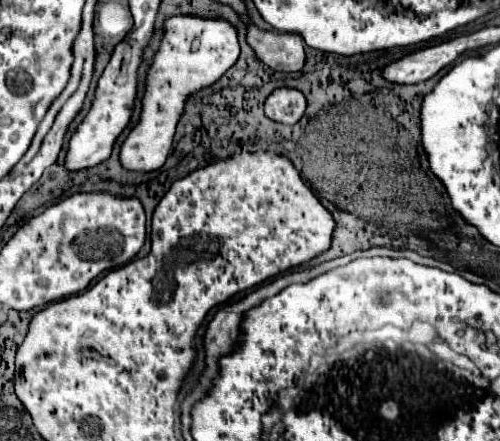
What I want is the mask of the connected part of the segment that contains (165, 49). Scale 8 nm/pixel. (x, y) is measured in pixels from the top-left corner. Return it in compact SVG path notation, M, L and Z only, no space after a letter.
M177 16L167 18L163 26L163 40L153 56L153 64L147 72L145 94L141 100L139 122L131 128L119 150L121 168L129 172L155 172L165 164L171 150L175 126L183 114L183 106L189 94L211 86L221 78L239 58L237 28L225 18L201 18L201 16Z

